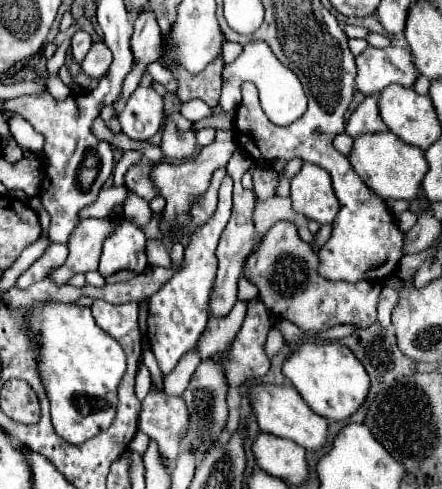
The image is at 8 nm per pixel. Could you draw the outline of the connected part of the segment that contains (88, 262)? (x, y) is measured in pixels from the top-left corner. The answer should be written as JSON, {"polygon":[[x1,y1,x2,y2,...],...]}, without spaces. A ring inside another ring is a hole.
{"polygon":[[83,219,69,237,67,261,49,273,49,279,57,285,65,285,73,275,97,269,103,239,115,229,117,219]]}

